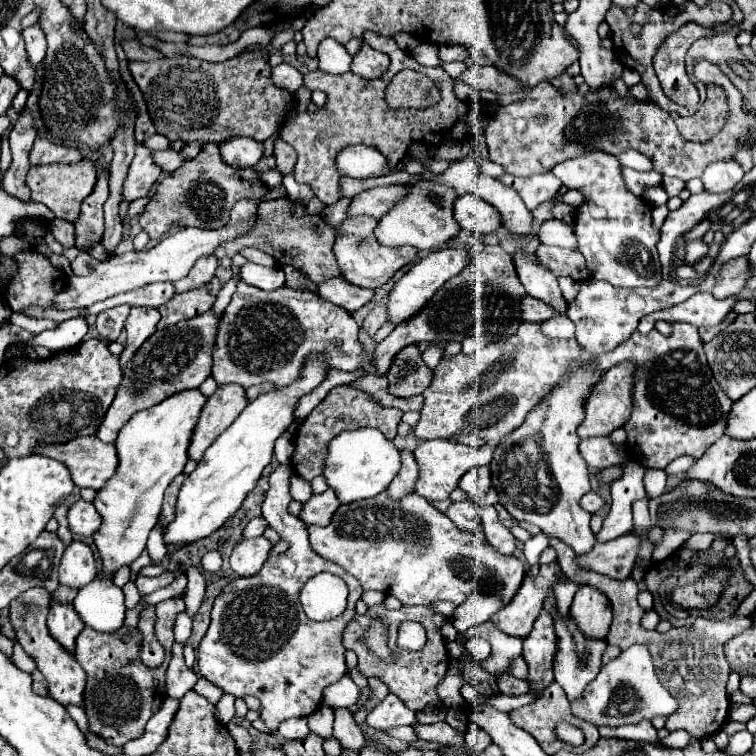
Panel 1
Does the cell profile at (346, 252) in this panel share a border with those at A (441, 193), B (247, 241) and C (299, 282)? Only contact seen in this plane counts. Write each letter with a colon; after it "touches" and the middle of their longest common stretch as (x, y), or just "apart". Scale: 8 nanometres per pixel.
A: touches (388, 245)
B: touches (334, 255)
C: apart

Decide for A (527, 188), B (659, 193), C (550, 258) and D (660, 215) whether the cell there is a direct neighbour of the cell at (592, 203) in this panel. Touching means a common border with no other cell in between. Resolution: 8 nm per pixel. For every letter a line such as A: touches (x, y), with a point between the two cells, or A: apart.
A: touches (556, 176)
B: touches (646, 201)
C: touches (585, 262)
D: touches (651, 220)

